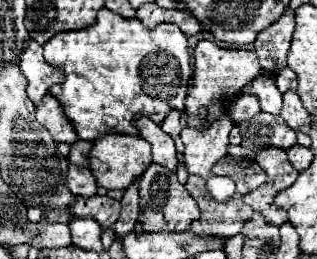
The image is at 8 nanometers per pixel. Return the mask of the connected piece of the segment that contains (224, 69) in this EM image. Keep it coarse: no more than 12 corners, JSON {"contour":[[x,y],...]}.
{"contour":[[201,40],[194,52],[188,126],[203,130],[202,106],[238,92],[262,70],[252,50]]}

